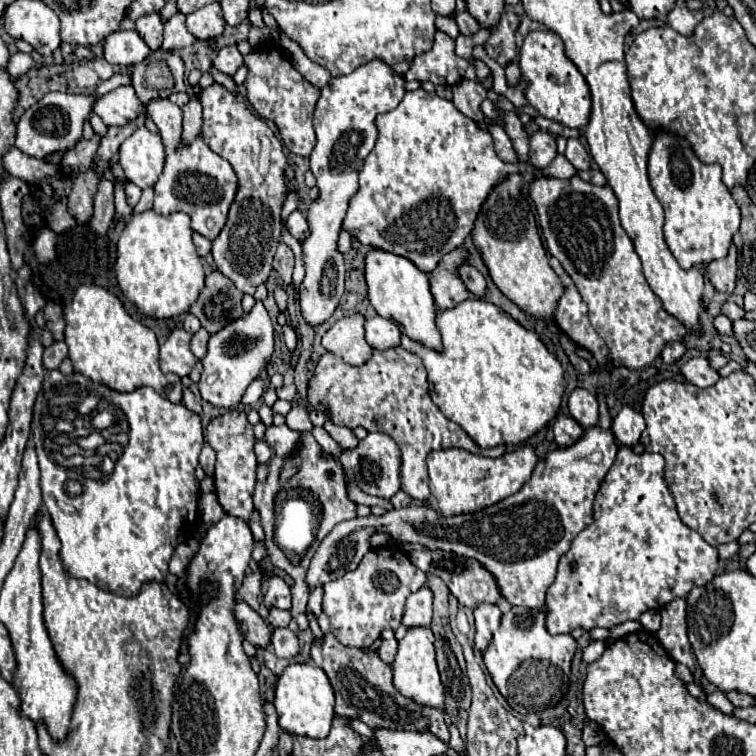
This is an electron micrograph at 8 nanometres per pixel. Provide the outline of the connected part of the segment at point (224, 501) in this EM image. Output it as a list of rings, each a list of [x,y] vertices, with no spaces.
[[[231,410],[213,418],[207,424],[207,442],[217,452],[217,468],[215,468],[215,494],[223,510],[231,516],[237,516],[249,522],[253,506],[253,488],[255,488],[255,472],[257,472],[257,456],[253,452],[255,436],[253,426],[247,422],[245,412]]]

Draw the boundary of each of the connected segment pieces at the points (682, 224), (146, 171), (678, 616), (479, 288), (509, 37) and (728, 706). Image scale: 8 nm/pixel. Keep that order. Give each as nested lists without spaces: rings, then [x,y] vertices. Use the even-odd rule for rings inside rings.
[[[663,128],[655,130],[647,160],[649,182],[665,210],[663,236],[683,268],[699,264],[705,268],[711,260],[727,256],[733,234],[739,230],[739,206],[721,180],[719,164],[703,164],[691,144]]]
[[[145,126],[137,128],[119,148],[119,164],[123,166],[127,182],[139,188],[151,188],[165,164],[165,148],[159,134],[149,132]]]
[[[675,598],[673,602],[669,602],[661,610],[663,620],[661,620],[661,628],[655,636],[663,644],[665,652],[675,662],[685,664],[695,676],[697,670],[695,670],[693,654],[691,654],[691,644],[689,644],[689,638],[687,638],[687,622],[685,622],[687,610],[685,608],[687,608],[687,602],[683,598]]]
[[[465,264],[465,266],[461,266],[459,274],[461,274],[461,278],[463,278],[463,282],[465,282],[465,286],[467,286],[467,290],[469,290],[471,294],[475,294],[477,298],[485,296],[485,292],[487,292],[487,282],[485,282],[483,274],[481,274],[477,268]]]
[[[503,14],[499,20],[499,26],[491,32],[491,38],[485,42],[485,50],[489,56],[493,56],[501,66],[507,66],[517,56],[515,46],[515,30],[519,26],[517,14]]]
[[[715,690],[713,694],[709,694],[709,696],[707,696],[707,702],[709,702],[711,706],[719,708],[721,712],[727,712],[727,714],[731,714],[731,712],[733,712],[733,708],[735,708],[735,706],[727,700],[725,692],[721,692],[721,690]]]

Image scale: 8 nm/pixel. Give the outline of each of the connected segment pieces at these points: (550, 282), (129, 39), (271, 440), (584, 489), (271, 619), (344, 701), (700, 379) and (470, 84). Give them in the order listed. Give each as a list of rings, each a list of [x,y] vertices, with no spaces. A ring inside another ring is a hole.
[[[519,174],[509,176],[491,190],[477,216],[473,228],[473,242],[479,248],[495,286],[525,314],[537,320],[553,322],[557,300],[563,296],[563,284],[549,266],[545,248],[537,232],[535,216],[531,212],[529,202],[521,194]]]
[[[135,30],[113,32],[105,38],[105,60],[117,66],[135,66],[151,54],[145,40]]]
[[[285,424],[283,426],[269,426],[265,432],[265,440],[269,446],[275,446],[275,452],[279,456],[291,454],[299,446],[299,432],[289,430]]]
[[[591,426],[591,428],[583,430],[583,436],[575,444],[571,444],[567,448],[555,448],[543,460],[539,460],[531,478],[525,482],[525,486],[519,492],[515,492],[509,498],[505,498],[489,508],[483,508],[479,512],[445,518],[435,508],[409,504],[405,508],[389,510],[383,516],[353,518],[353,520],[341,522],[319,544],[315,556],[311,558],[305,582],[307,582],[309,590],[313,590],[321,584],[341,578],[349,570],[355,570],[357,564],[361,562],[361,558],[371,550],[369,536],[373,532],[387,532],[397,542],[423,544],[429,550],[447,550],[447,552],[455,552],[465,558],[475,558],[497,578],[501,594],[503,594],[503,598],[507,598],[509,604],[523,606],[523,608],[545,608],[545,592],[555,580],[559,558],[569,550],[573,538],[583,528],[587,528],[591,524],[595,494],[597,494],[605,474],[609,472],[611,464],[615,462],[617,448],[619,446],[617,446],[611,430],[603,430],[601,426]]]
[[[269,608],[269,616],[267,616],[267,622],[269,622],[273,628],[277,628],[277,626],[285,628],[285,626],[289,626],[289,622],[291,622],[291,614],[289,614],[289,610]]]
[[[325,634],[321,642],[311,648],[313,662],[325,670],[333,690],[335,690],[335,712],[347,718],[359,718],[373,728],[399,728],[399,730],[429,730],[437,734],[445,744],[449,744],[449,730],[443,720],[443,712],[437,708],[421,706],[411,698],[405,698],[391,682],[391,666],[385,664],[377,652],[365,654],[361,648],[347,648],[337,642],[333,634]]]
[[[703,356],[691,358],[689,362],[685,362],[681,372],[691,384],[701,386],[701,388],[707,388],[719,380],[719,372],[709,364],[709,358],[703,358]]]
[[[459,80],[459,84],[453,86],[453,104],[469,118],[473,118],[481,128],[487,128],[481,120],[483,120],[483,112],[481,112],[481,102],[485,98],[485,88],[479,86],[479,82],[475,80]]]

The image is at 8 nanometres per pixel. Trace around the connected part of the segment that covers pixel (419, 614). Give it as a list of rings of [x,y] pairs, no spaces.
[[[427,586],[419,588],[407,598],[405,604],[405,614],[403,614],[403,624],[407,628],[415,626],[429,626],[431,624],[431,614],[433,614],[433,594]]]

